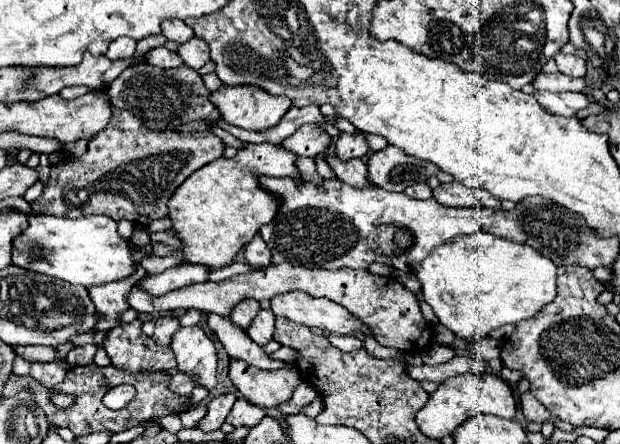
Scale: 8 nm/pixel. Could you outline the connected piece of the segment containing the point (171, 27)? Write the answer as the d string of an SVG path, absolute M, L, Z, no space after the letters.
M167 19L161 23L161 29L165 39L177 41L177 43L187 43L193 37L193 29L185 25L181 19Z

